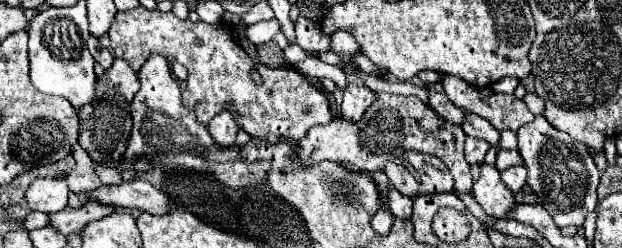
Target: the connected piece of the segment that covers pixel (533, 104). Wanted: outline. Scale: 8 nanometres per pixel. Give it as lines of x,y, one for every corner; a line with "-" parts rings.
528,95
528,97
524,97
524,103
528,105
528,109
530,109
534,115
542,115
542,113
544,113
544,99
542,99
542,97

